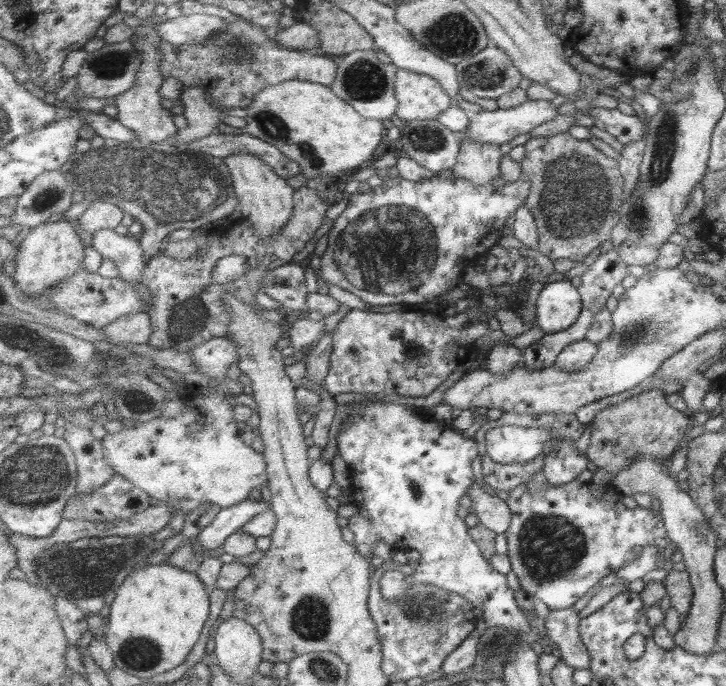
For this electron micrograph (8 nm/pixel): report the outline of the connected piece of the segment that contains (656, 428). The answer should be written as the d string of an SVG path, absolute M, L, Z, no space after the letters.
M662 389L644 390L642 393L633 395L620 403L612 404L597 413L592 423L593 438L586 453L598 468L604 468L614 476L632 464L637 458L637 454L650 454L658 462L669 459L677 450L683 434L692 424L688 412L678 411L668 404L666 394Z

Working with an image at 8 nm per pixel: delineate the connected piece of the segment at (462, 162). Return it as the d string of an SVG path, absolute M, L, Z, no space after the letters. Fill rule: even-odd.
M472 139L461 142L461 154L453 174L456 177L466 178L476 186L488 186L496 178L503 176L504 152L500 146L494 144L480 144Z

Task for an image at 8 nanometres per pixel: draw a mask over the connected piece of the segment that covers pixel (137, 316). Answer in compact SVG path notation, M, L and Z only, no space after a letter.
M147 311L122 316L105 328L110 342L121 344L148 344L154 336L153 318Z

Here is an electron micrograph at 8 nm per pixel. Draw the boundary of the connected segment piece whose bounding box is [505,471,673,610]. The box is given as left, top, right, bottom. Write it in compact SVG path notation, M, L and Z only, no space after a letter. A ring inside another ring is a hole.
M542 471L531 481L520 485L518 489L511 490L507 501L513 512L513 521L510 530L505 532L508 538L508 553L511 561L513 562L513 570L517 573L522 588L533 595L535 599L542 600L546 603L550 609L562 610L572 608L574 604L580 600L580 597L584 598L584 596L586 596L586 594L588 594L594 586L598 586L598 584L601 585L607 576L610 576L623 566L624 555L627 552L633 550L638 551L646 545L654 545L661 550L668 552L670 550L670 544L671 546L673 544L669 539L669 536L666 536L666 530L664 530L664 524L662 524L661 516L656 516L656 514L654 514L654 520L650 520L650 512L648 512L648 526L642 526L642 522L646 522L646 520L642 520L642 512L640 512L640 514L636 512L636 518L634 518L634 509L628 510L628 508L622 504L620 494L618 494L618 492L614 492L614 488L610 485L600 485L594 480L580 481L579 479L576 479L574 482L563 484L562 486L554 486L551 484L550 480L548 480L545 471Z

